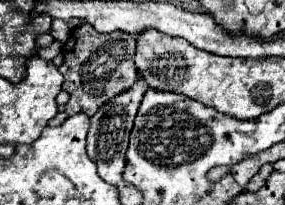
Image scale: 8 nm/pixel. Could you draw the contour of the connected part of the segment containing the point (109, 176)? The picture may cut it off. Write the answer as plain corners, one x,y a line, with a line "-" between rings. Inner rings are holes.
138,80
130,90
122,92
120,96
112,98
110,102
106,102
104,106
98,108
98,112
90,118
90,130
88,130
88,156
96,162
98,166
98,174
102,180
120,186
122,180
122,172
126,166
126,148
128,148
128,138
130,138
130,130
138,112
138,106
142,102
144,92
148,90
144,80

